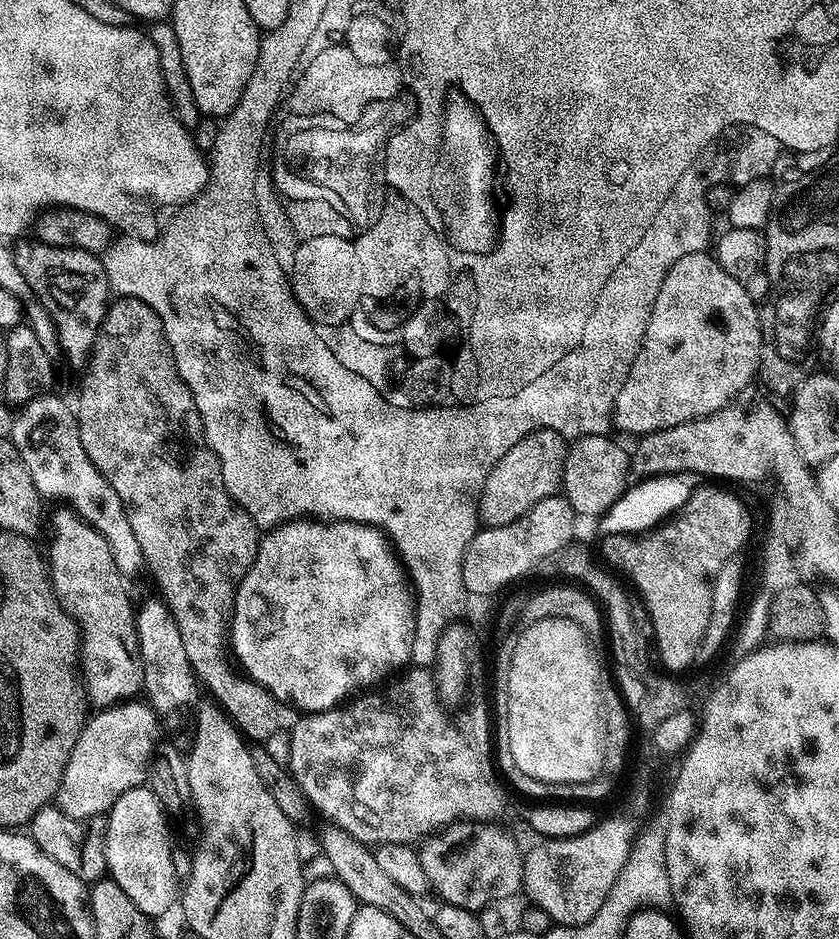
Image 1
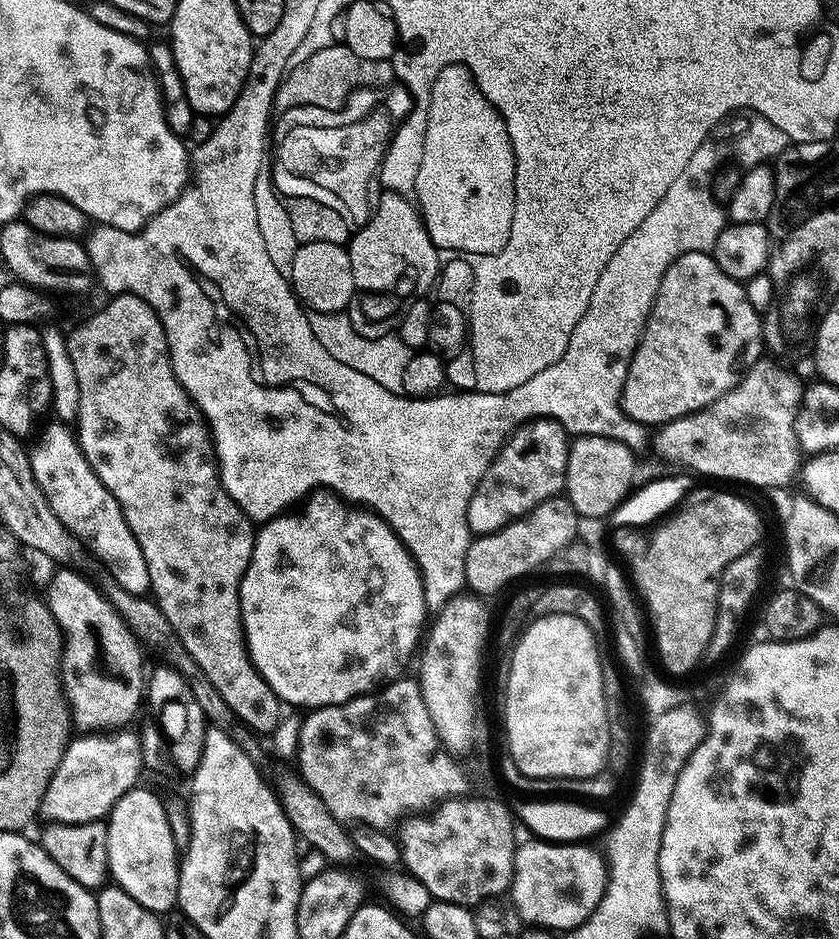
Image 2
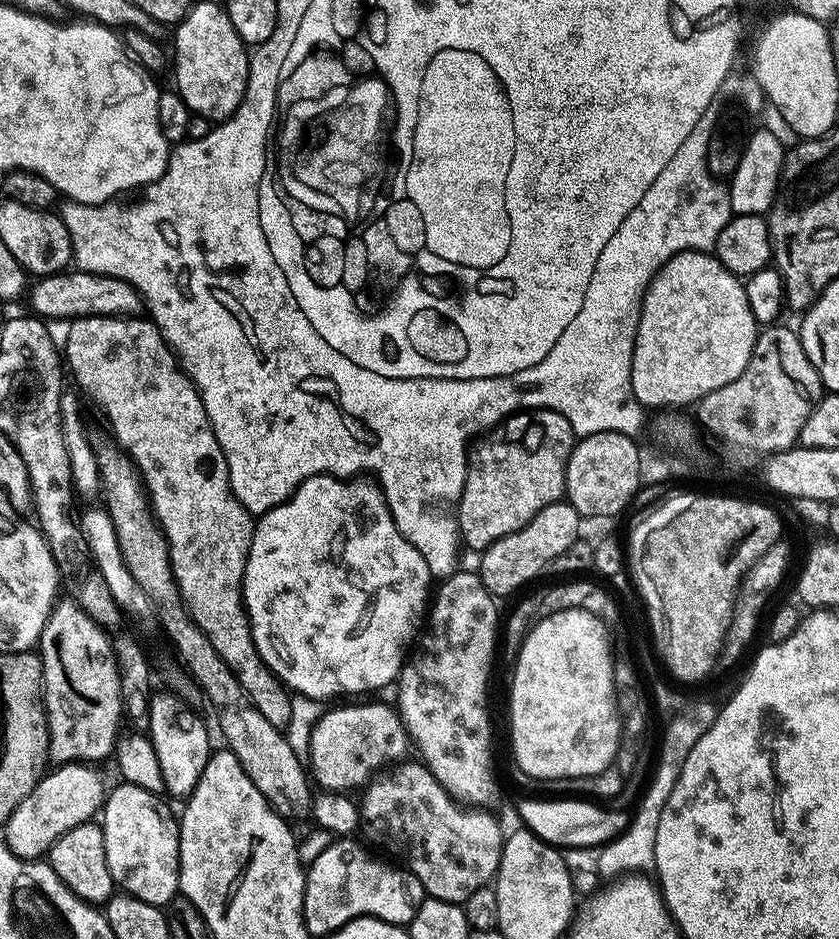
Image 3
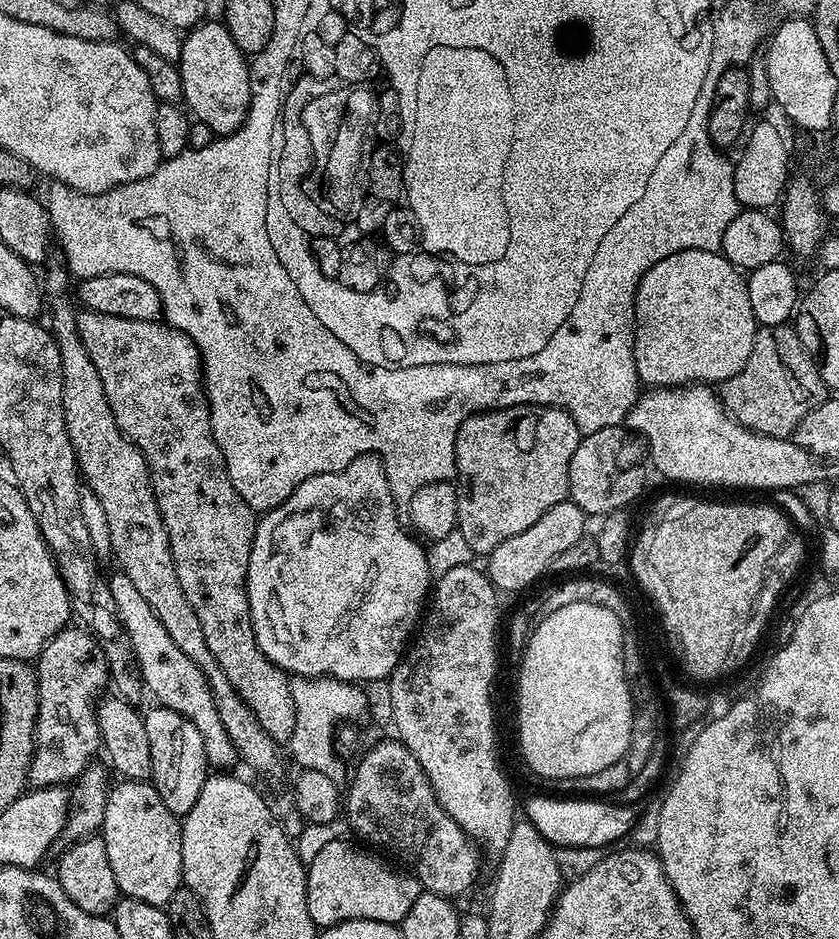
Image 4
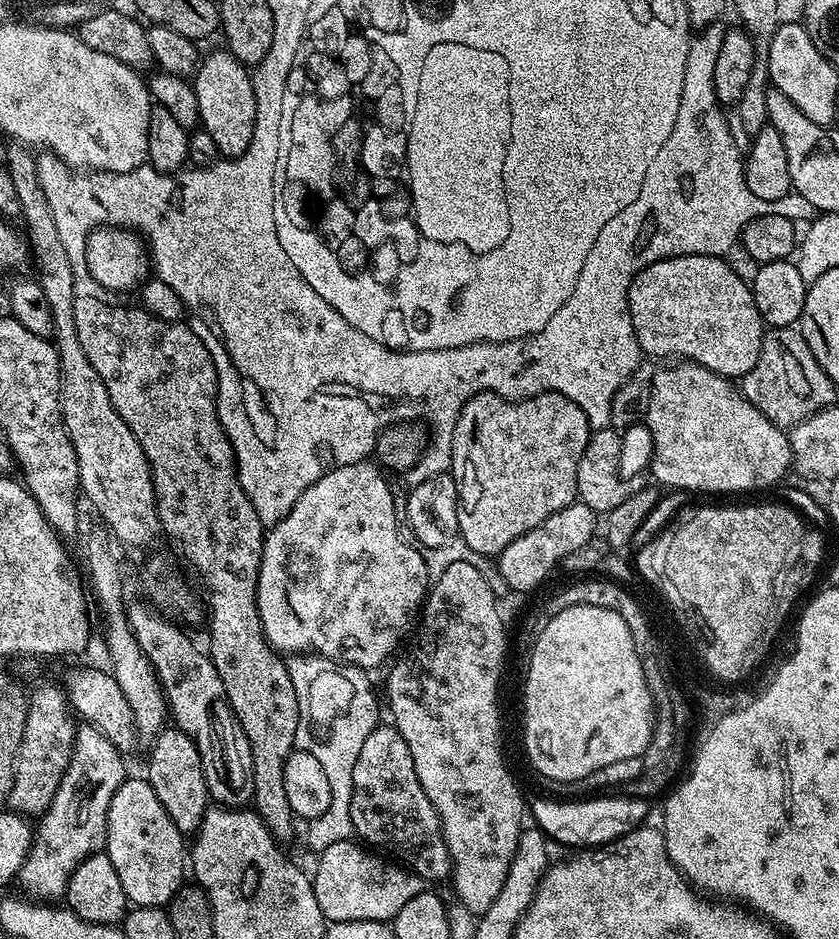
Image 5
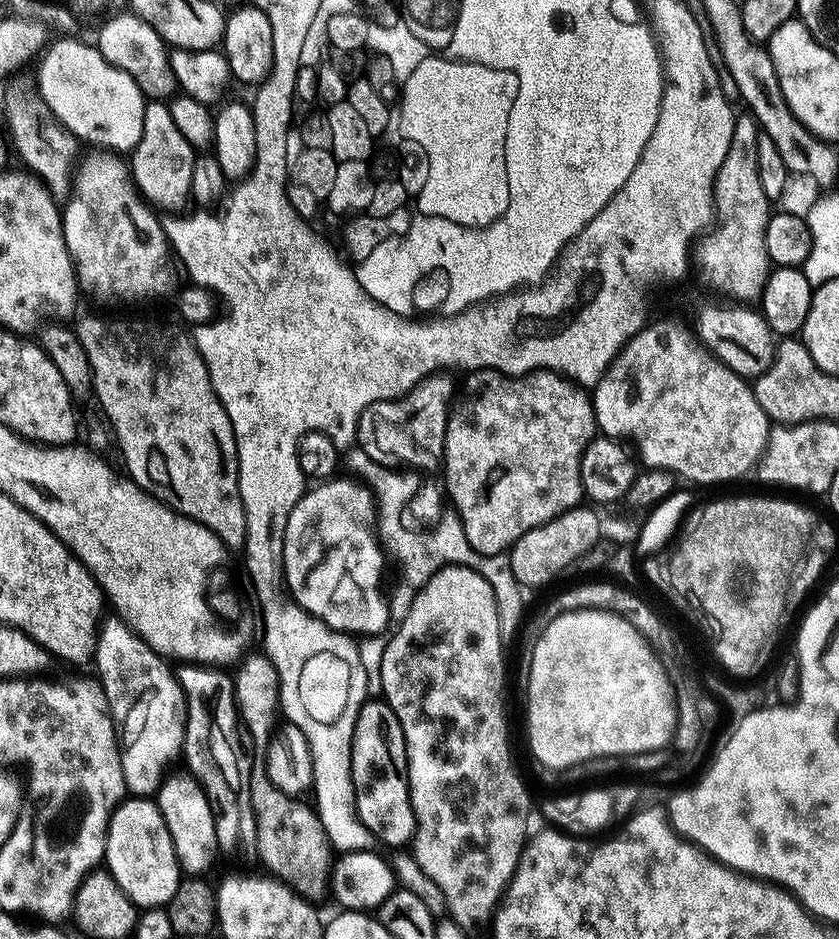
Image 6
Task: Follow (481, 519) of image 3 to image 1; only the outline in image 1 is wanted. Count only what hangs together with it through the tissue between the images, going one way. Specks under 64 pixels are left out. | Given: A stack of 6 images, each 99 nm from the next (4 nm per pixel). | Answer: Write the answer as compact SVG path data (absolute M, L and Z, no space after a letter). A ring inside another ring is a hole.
M543 428L537 432L526 434L526 438L522 438L522 442L510 446L510 450L506 450L506 454L502 454L500 461L490 470L484 488L480 492L479 523L490 528L506 526L506 522L514 522L518 518L522 518L522 514L526 514L534 506L538 506L538 502L557 495L564 483L564 460L567 457L568 444L565 437L559 436L554 430Z

